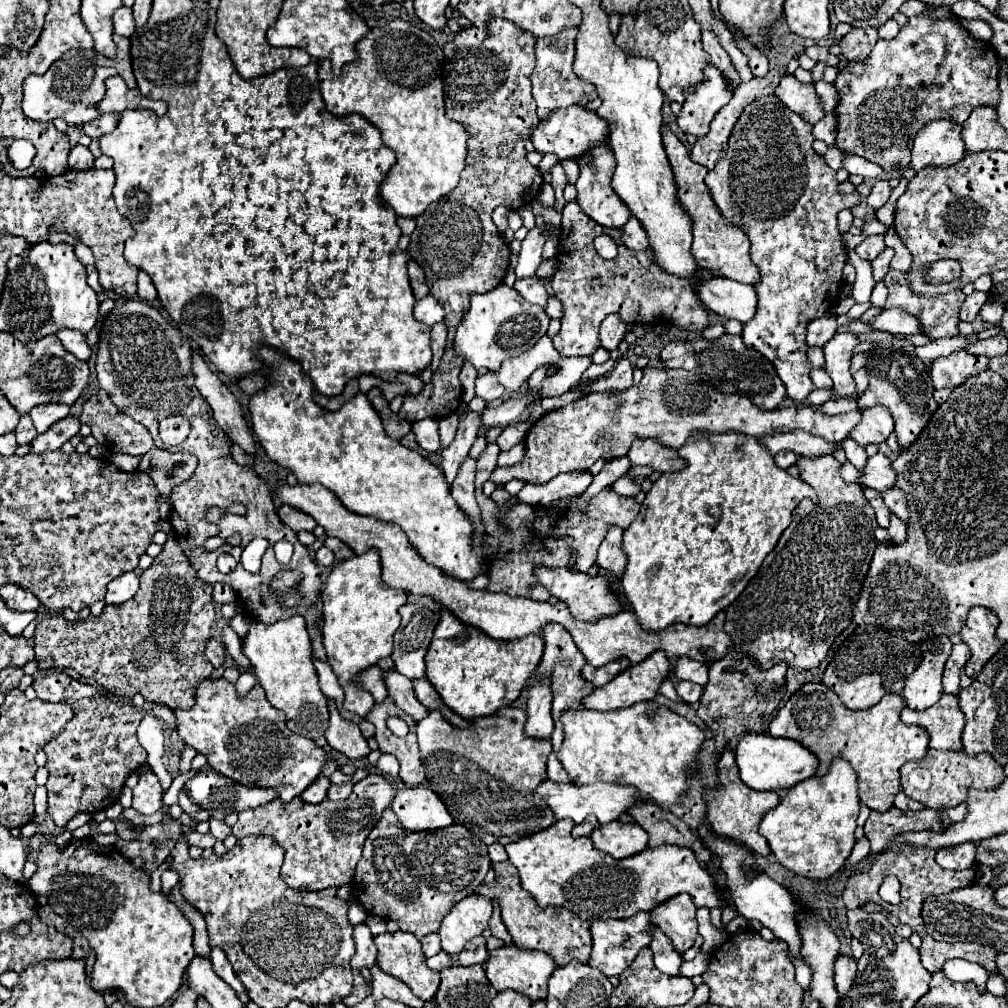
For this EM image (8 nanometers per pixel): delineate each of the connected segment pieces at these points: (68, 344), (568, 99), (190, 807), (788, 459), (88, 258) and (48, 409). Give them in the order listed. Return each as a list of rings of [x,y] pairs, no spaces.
[[[61,330],[61,332],[57,332],[55,336],[61,340],[63,348],[65,348],[67,352],[71,352],[75,358],[79,358],[79,360],[83,360],[83,362],[89,360],[91,350],[89,350],[89,346],[87,346],[87,342],[85,342],[85,336],[83,336],[81,332]]]
[[[571,28],[567,32],[561,32],[557,36],[553,36],[553,38],[541,38],[535,44],[537,66],[531,74],[531,82],[533,82],[533,96],[535,96],[535,102],[537,102],[537,116],[541,120],[557,108],[567,108],[571,104],[585,106],[587,102],[597,98],[597,90],[573,72],[575,36],[577,36],[577,28]]]
[[[185,788],[179,792],[179,806],[183,808],[183,812],[187,812],[187,814],[189,814],[193,820],[197,820],[197,822],[209,820],[209,812],[205,812],[201,806],[197,806],[195,802],[191,802],[189,796],[187,796],[187,792],[185,792]]]
[[[779,452],[779,454],[775,454],[773,456],[775,458],[775,464],[779,466],[779,468],[789,468],[789,466],[793,466],[795,462],[797,462],[797,454],[795,452]]]
[[[77,242],[75,244],[75,254],[77,254],[77,258],[87,266],[87,264],[91,264],[91,266],[95,266],[95,260],[93,260],[93,252],[83,244],[83,242]]]
[[[45,404],[45,406],[31,408],[31,412],[29,412],[33,426],[37,428],[39,434],[47,432],[57,420],[65,418],[67,414],[69,414],[69,406],[65,406],[65,404]]]

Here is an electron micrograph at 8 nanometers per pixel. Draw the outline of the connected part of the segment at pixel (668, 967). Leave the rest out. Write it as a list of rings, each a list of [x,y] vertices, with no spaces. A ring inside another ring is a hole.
[[[649,930],[649,934],[653,934],[653,940],[649,944],[649,948],[653,950],[655,954],[655,966],[665,972],[665,974],[671,974],[671,976],[677,976],[679,974],[679,966],[683,962],[681,954],[673,950],[671,942],[663,936],[663,932],[659,930]]]

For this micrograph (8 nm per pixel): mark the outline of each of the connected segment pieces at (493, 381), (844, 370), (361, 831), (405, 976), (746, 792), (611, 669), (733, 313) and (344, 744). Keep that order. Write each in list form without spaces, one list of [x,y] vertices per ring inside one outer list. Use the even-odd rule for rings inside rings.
[[[489,372],[477,378],[477,396],[483,400],[495,400],[505,396],[505,388],[499,384],[495,372]]]
[[[835,334],[833,340],[829,340],[823,346],[825,354],[825,370],[833,380],[833,388],[837,396],[849,396],[855,392],[855,382],[849,372],[851,364],[851,350],[857,344],[855,334]]]
[[[369,774],[365,780],[353,786],[347,800],[321,804],[305,804],[301,798],[281,804],[273,800],[259,808],[251,808],[239,814],[233,826],[233,836],[271,836],[285,850],[285,862],[281,866],[281,878],[287,886],[295,890],[323,890],[331,886],[345,886],[353,880],[355,866],[361,858],[363,842],[381,820],[381,812],[387,810],[397,794],[395,784],[387,782],[383,774]]]
[[[397,930],[395,934],[389,934],[389,932],[383,932],[383,934],[377,934],[373,938],[375,946],[377,946],[377,952],[379,952],[379,968],[395,978],[399,978],[403,984],[407,984],[411,988],[411,992],[421,998],[421,1000],[431,1000],[439,988],[439,972],[431,970],[427,964],[425,964],[425,956],[421,952],[421,942],[411,934],[411,932],[401,932]]]
[[[727,748],[719,760],[719,782],[721,782],[721,788],[713,794],[707,794],[707,798],[705,798],[707,800],[707,820],[713,828],[713,832],[723,838],[729,838],[733,842],[747,846],[753,854],[769,856],[771,850],[767,846],[767,840],[759,836],[757,824],[759,824],[765,810],[779,804],[777,792],[759,792],[759,790],[753,790],[747,784],[743,784],[743,780],[739,778],[735,754],[731,748]]]
[[[625,658],[611,660],[609,664],[605,664],[605,666],[601,666],[601,668],[593,668],[593,666],[585,664],[585,668],[583,668],[583,678],[587,678],[589,682],[593,682],[595,686],[603,686],[603,684],[607,684],[613,676],[617,676],[619,672],[623,672],[623,670],[629,668],[629,666],[631,666],[631,664],[629,664],[629,660],[625,660]]]
[[[699,270],[697,280],[693,280],[695,294],[713,312],[747,322],[757,306],[755,288],[735,280],[725,280],[709,270]]]
[[[327,698],[327,706],[329,706],[329,728],[325,732],[327,744],[349,756],[349,758],[363,758],[369,754],[369,746],[367,740],[363,738],[359,726],[351,720],[345,720],[335,704],[333,698]]]

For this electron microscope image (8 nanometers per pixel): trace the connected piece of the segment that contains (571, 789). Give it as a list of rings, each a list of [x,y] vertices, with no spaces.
[[[543,780],[535,790],[543,800],[547,800],[547,806],[551,808],[555,820],[571,818],[575,824],[581,824],[587,816],[595,816],[599,824],[609,824],[619,818],[635,800],[639,800],[637,792],[631,786],[617,786],[617,784],[591,784],[591,786],[575,786],[575,784],[555,784],[551,780]]]

